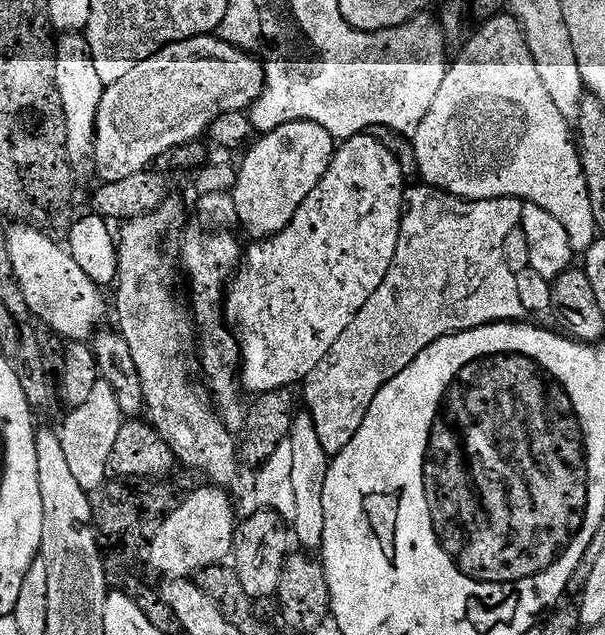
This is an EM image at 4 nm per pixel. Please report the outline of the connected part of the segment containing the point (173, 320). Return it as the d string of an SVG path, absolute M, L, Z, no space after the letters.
M170 194L153 212L146 212L121 225L122 236L120 232L117 241L118 293L114 300L112 296L112 316L118 319L118 335L128 342L132 352L139 384L143 387L148 423L158 431L160 438L164 438L164 442L168 442L181 467L183 464L186 468L195 468L200 475L210 479L207 481L211 485L227 486L238 476L240 448L236 438L234 442L235 433L223 423L203 385L194 384L190 377L190 351L196 348L196 325L193 319L182 317L170 293L176 260L166 253L166 243L173 236L181 237L187 227L185 224L186 208L180 197Z

